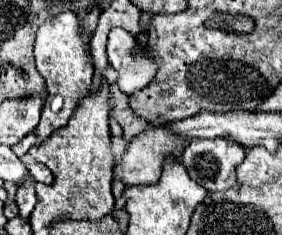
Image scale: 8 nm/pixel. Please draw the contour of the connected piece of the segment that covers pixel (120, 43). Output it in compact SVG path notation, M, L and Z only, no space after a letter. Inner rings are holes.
M115 27L109 31L107 55L109 65L117 73L115 83L125 95L141 91L157 75L159 59L151 55L151 49L147 45L141 47L137 37L123 27Z

